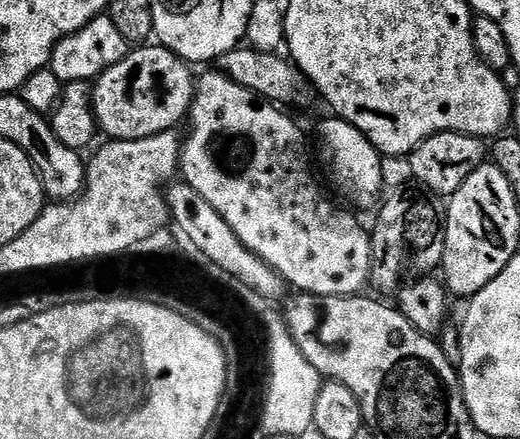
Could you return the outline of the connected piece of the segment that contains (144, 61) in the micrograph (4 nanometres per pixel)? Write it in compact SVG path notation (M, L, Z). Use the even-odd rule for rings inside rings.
M142 44L137 48L131 49L116 64L112 64L105 70L103 74L99 74L92 86L92 107L94 118L97 122L97 129L110 140L119 142L135 142L141 138L148 136L156 136L164 134L175 129L189 115L190 108L194 104L194 95L196 93L195 75L190 75L191 67L183 62L178 55L161 44ZM166 90L174 90L174 94L178 94L178 102L174 102L174 94L166 94ZM166 102L174 102L174 110L178 110L178 114L162 114L162 106L166 106Z

